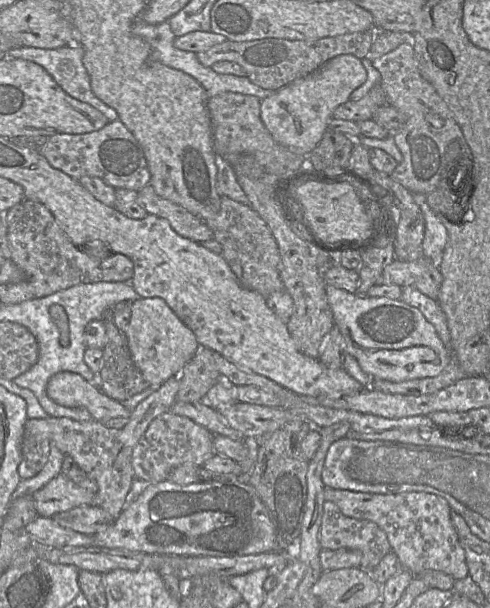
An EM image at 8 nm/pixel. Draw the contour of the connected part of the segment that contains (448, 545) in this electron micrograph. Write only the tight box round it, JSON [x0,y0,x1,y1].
[324,486,468,580]

